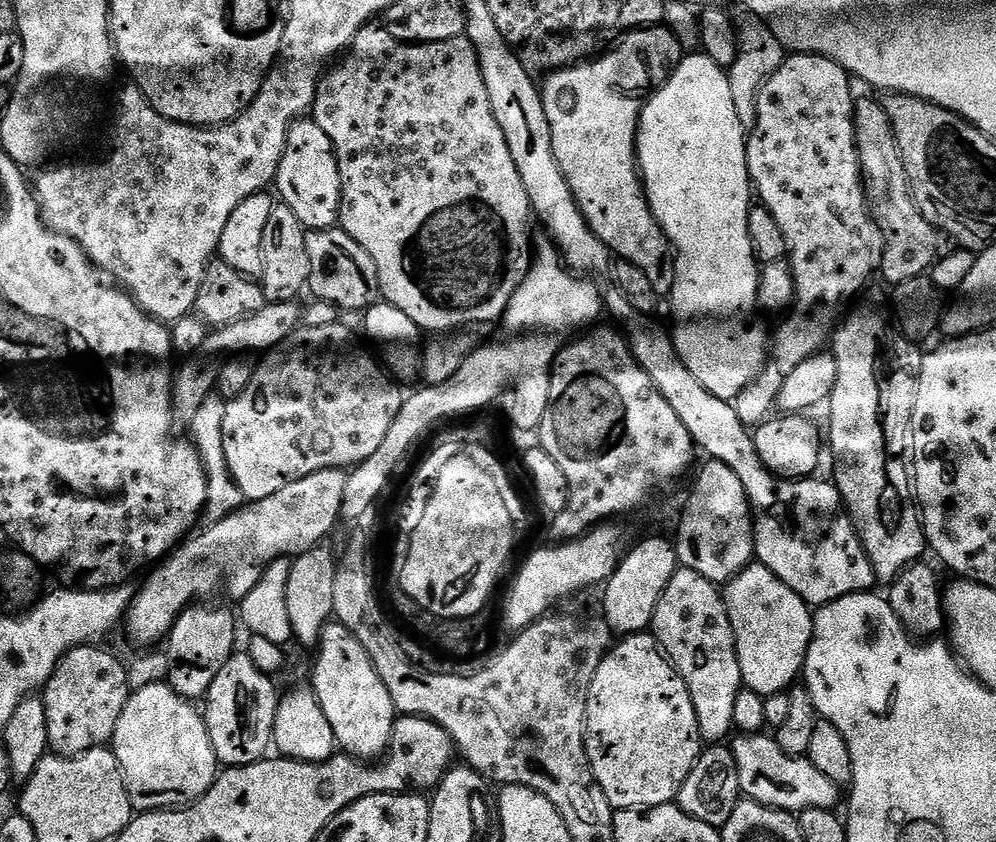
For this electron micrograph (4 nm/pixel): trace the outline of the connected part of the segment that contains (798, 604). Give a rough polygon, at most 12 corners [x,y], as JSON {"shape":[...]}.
{"shape":[[764,564],[722,592],[743,687],[801,679],[813,609]]}

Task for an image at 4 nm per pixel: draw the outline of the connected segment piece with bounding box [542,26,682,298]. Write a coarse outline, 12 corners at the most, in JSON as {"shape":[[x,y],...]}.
{"shape":[[667,26],[547,73],[554,158],[609,253],[671,293],[676,261],[636,163],[624,64],[682,59]]}

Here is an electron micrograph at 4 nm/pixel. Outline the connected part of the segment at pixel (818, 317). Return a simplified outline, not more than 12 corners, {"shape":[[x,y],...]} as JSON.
{"shape":[[784,59],[748,176],[796,298],[738,393],[750,430],[829,343],[884,243],[847,70]]}

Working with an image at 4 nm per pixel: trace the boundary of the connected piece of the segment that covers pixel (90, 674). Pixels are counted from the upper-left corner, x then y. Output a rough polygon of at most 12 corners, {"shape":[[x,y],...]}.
{"shape":[[100,646],[70,648],[42,689],[48,747],[105,747],[130,695]]}

